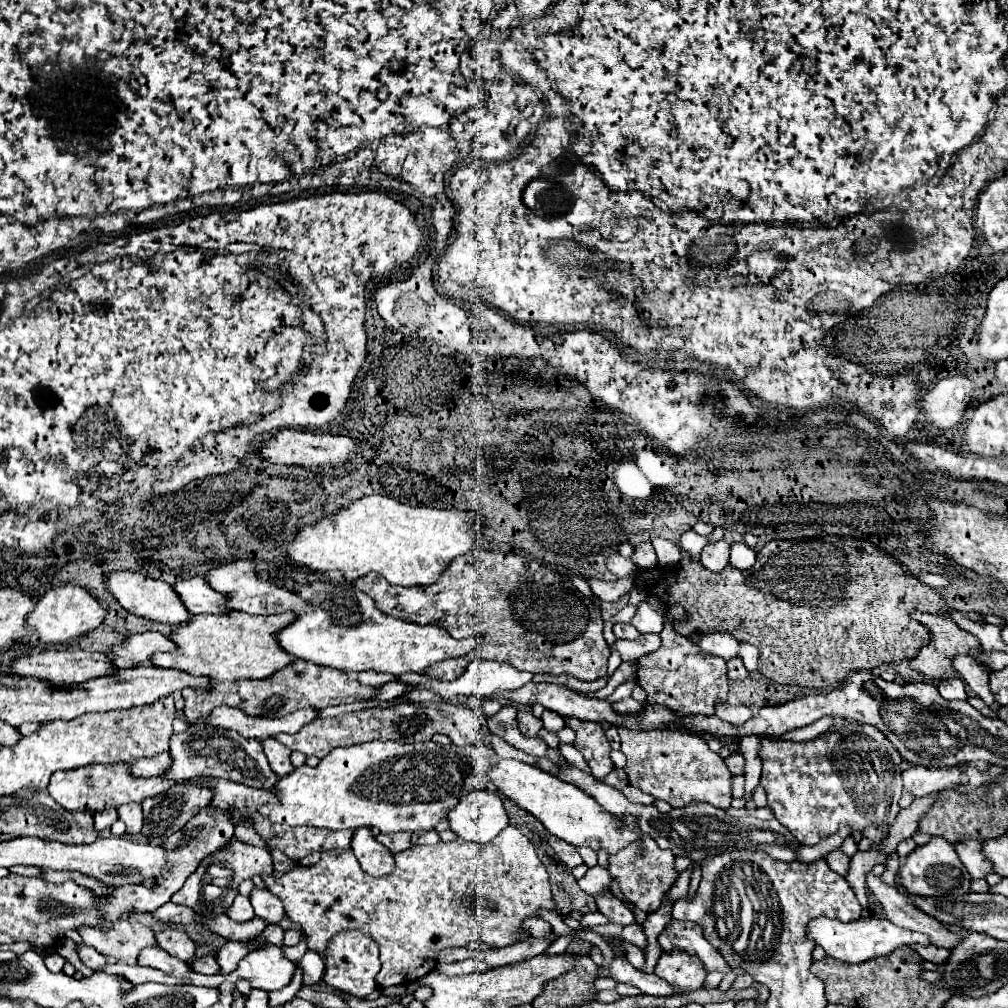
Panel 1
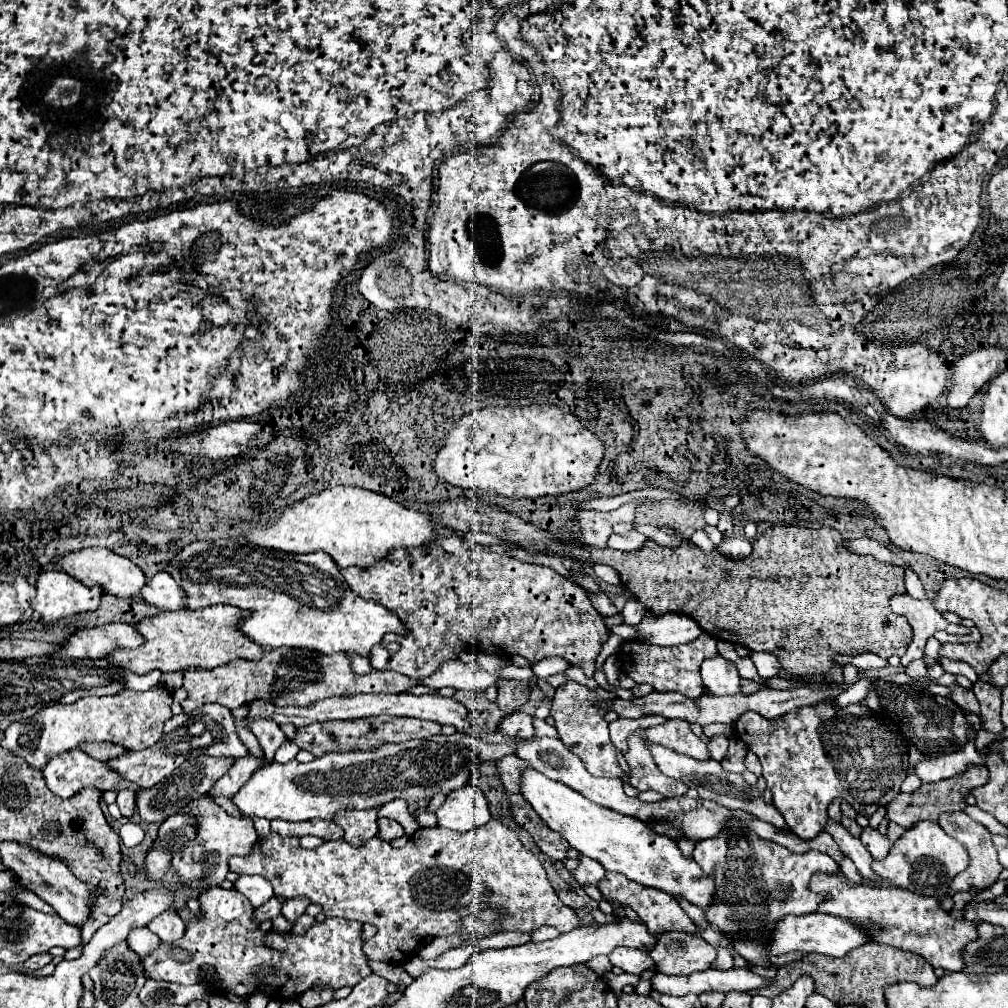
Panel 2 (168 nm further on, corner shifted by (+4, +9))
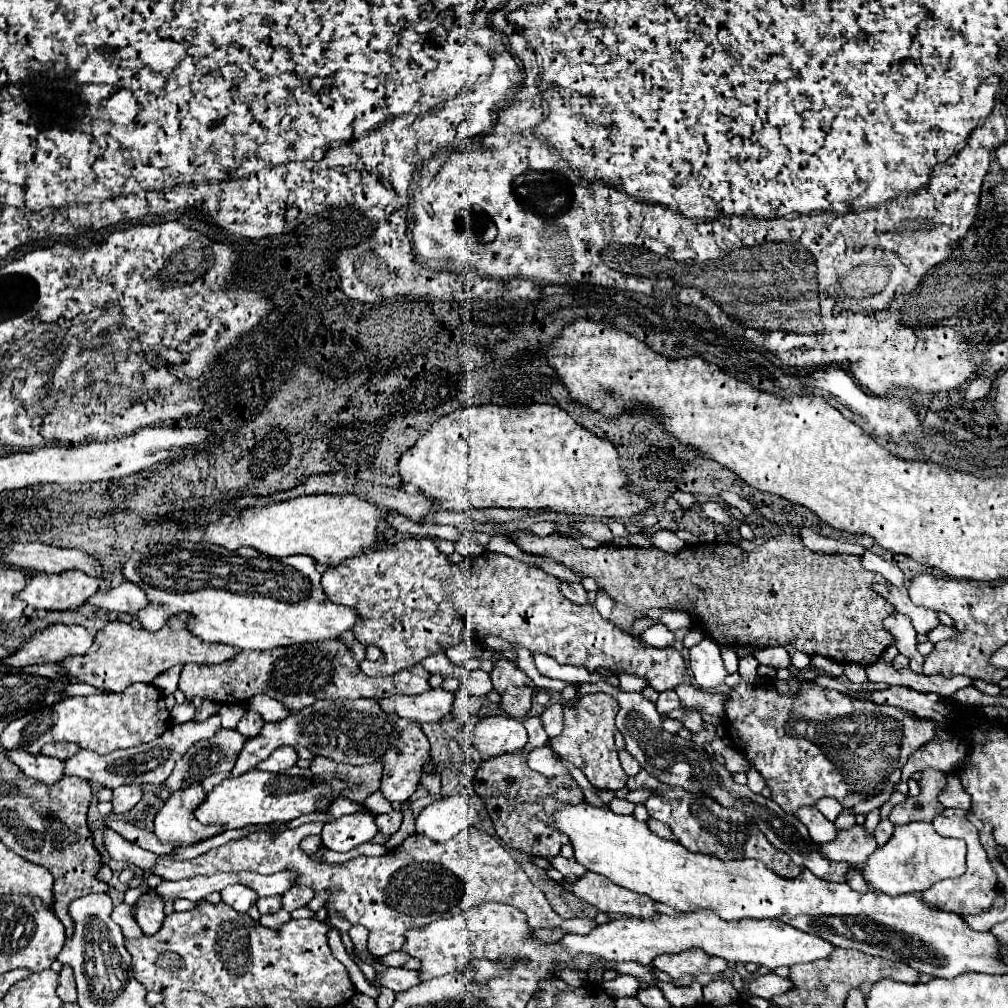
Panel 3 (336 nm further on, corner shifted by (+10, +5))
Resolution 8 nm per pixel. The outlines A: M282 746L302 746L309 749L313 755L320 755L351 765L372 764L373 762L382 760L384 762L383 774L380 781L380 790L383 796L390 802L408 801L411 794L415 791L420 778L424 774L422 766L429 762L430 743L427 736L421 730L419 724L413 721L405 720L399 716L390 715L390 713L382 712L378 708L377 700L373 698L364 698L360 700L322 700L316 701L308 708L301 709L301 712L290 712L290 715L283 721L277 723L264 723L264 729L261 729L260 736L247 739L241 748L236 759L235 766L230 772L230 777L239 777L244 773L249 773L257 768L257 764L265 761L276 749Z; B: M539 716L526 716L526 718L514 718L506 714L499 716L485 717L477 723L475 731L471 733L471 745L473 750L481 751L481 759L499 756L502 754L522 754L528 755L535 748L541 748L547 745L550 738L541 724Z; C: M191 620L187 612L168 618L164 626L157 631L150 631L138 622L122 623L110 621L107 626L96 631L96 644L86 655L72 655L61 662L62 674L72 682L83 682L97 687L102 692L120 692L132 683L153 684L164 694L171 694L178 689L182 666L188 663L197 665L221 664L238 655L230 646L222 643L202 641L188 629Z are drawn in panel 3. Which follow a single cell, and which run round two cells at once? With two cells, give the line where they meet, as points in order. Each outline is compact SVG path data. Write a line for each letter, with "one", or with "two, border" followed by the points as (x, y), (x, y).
A: one
B: two, border (521, 719), (527, 734), (527, 740), (521, 748), (514, 752)
C: two, border (182, 665), (175, 664), (167, 668), (152, 683)

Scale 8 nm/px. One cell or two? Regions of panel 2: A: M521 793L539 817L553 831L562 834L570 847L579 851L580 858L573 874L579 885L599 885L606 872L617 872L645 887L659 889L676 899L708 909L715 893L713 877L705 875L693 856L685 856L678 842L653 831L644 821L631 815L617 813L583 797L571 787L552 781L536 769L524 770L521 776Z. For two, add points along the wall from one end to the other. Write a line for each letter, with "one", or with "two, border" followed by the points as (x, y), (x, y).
A: two, border (580, 855), (583, 854), (597, 861), (606, 871)

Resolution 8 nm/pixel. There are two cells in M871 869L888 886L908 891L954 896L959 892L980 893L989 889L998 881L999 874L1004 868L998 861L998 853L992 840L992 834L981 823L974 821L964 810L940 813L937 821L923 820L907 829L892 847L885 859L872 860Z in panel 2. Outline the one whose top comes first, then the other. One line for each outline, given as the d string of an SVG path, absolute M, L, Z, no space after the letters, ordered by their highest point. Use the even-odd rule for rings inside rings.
M964 810L940 813L937 822L947 835L954 837L956 841L960 841L967 848L970 856L967 869L953 877L944 894L954 896L961 891L967 891L970 894L980 893L980 891L985 891L985 889L989 889L991 885L994 885L998 881L999 874L1005 870L998 861L998 853L993 844L991 832L981 823L969 817Z
M923 820L892 843L885 859L872 860L871 869L888 886L918 893L937 894L933 891L941 891L940 894L944 894L953 877L967 869L969 863L967 848L960 841L947 835L939 822Z

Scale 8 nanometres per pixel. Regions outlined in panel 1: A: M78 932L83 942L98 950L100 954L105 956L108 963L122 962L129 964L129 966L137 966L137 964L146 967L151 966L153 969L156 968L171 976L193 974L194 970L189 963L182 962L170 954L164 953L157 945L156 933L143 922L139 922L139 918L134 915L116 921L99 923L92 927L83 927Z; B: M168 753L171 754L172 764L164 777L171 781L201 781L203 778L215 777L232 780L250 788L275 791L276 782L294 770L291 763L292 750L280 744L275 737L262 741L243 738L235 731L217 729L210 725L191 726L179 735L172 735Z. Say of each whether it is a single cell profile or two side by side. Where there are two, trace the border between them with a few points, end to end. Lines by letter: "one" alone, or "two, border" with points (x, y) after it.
A: two, border (158, 945), (145, 947), (138, 954), (138, 963)
B: two, border (261, 741), (262, 750), (268, 765), (280, 777)

